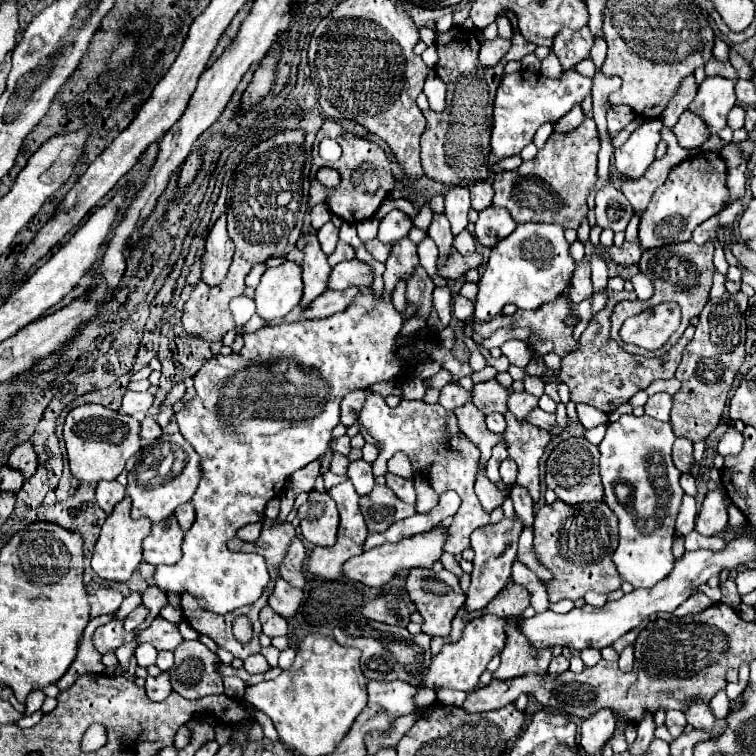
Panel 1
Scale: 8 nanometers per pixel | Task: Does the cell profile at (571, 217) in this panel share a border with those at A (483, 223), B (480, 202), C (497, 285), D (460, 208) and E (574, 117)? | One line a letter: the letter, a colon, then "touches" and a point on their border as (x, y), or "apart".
A: touches (508, 211)
B: touches (493, 191)
C: touches (543, 222)
D: apart
E: touches (570, 130)

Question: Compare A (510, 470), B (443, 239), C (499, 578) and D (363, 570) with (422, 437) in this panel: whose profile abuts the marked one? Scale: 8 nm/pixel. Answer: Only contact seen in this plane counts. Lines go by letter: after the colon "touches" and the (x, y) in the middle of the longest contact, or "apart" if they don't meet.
A: apart
B: apart
C: touches (474, 530)
D: touches (443, 540)

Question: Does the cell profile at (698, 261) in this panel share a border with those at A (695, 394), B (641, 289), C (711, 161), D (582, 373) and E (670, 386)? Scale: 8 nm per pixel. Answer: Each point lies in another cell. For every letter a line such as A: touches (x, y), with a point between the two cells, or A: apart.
A: touches (703, 307)
B: touches (651, 282)
C: touches (666, 245)
D: touches (681, 335)
E: apart

